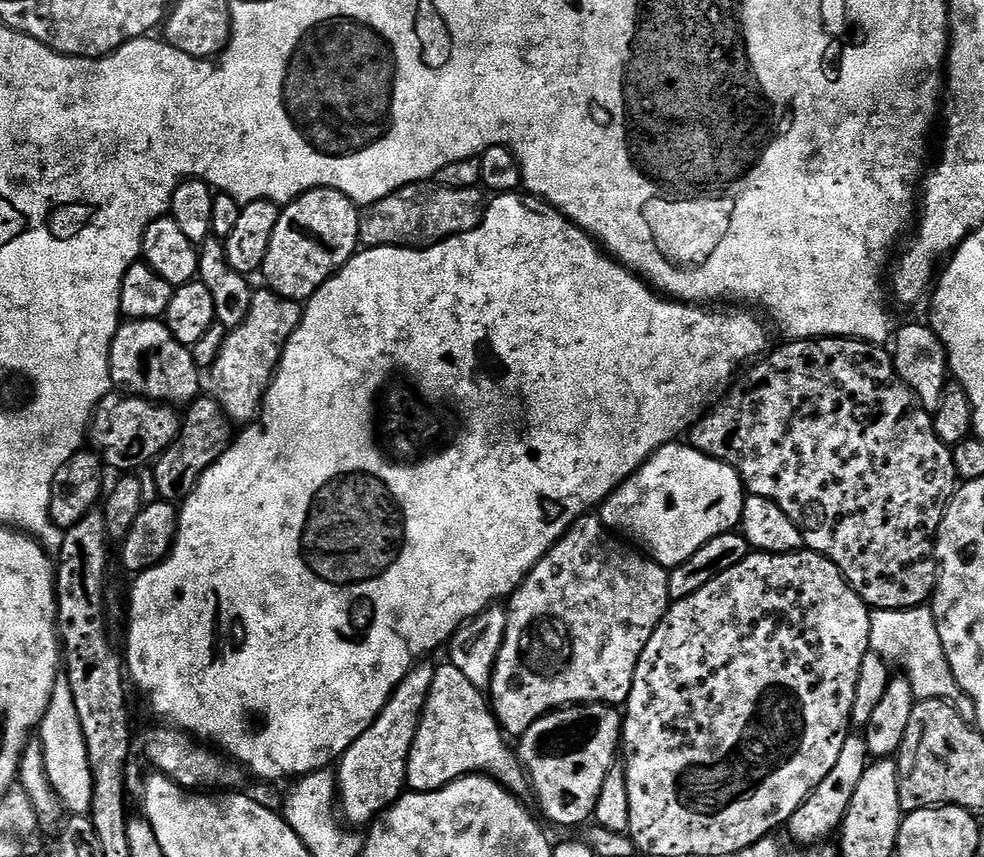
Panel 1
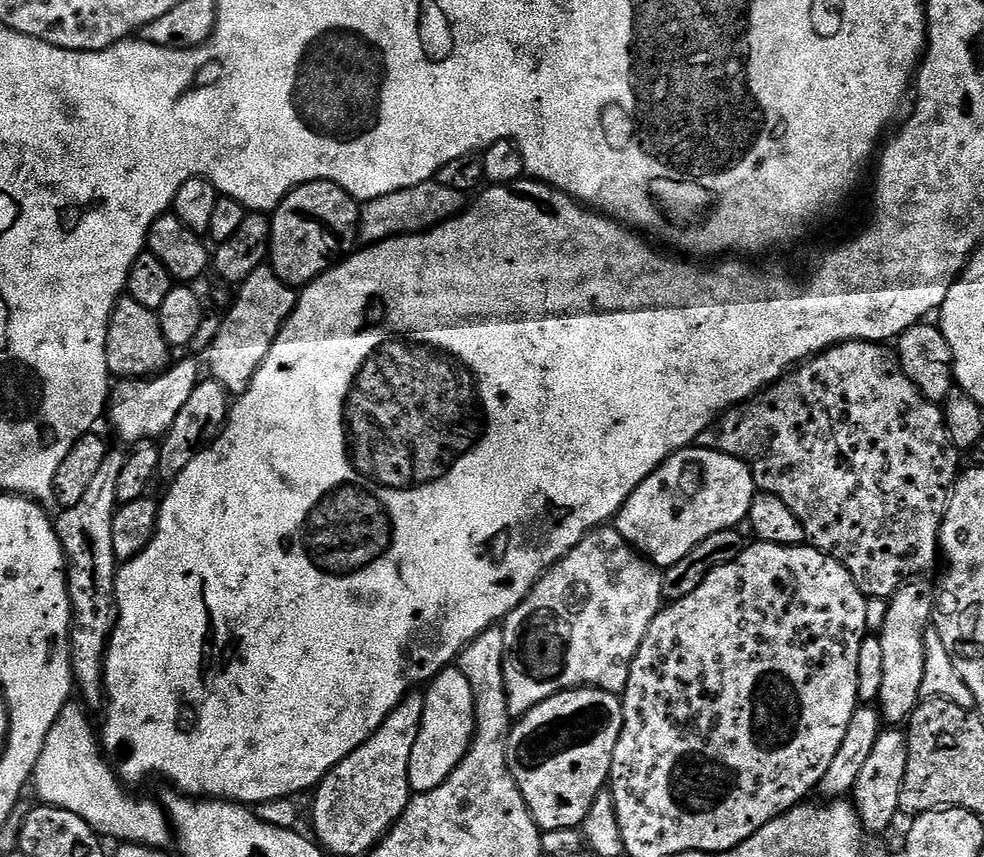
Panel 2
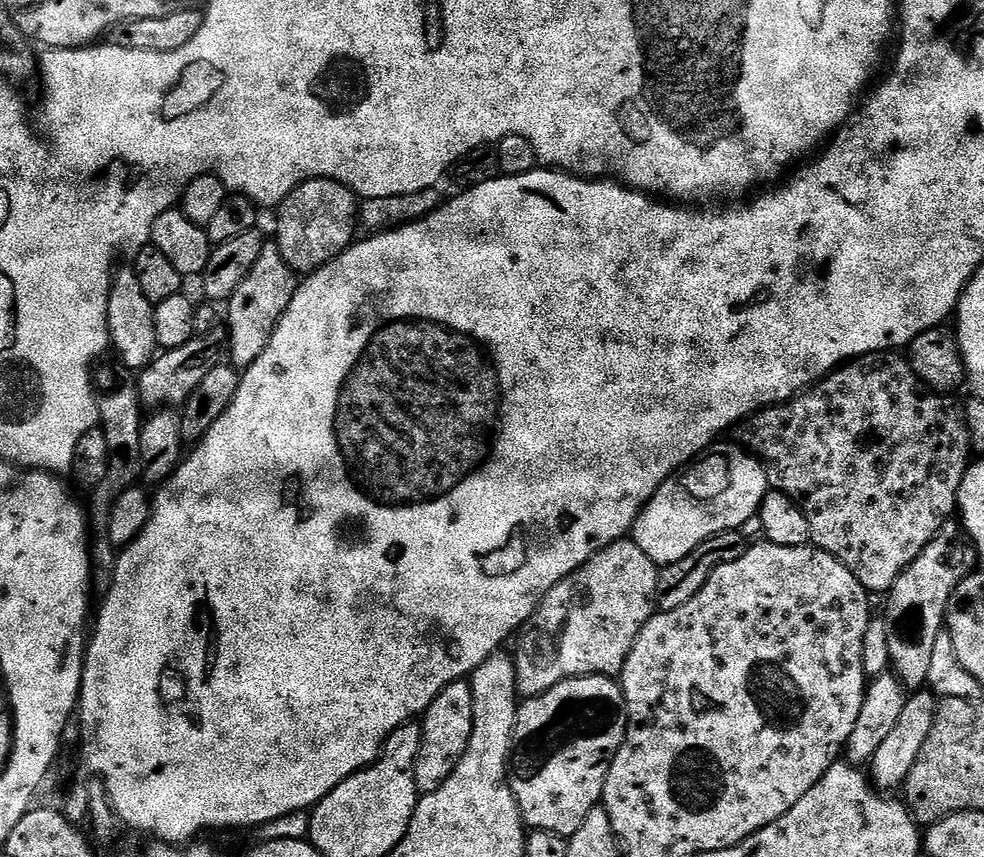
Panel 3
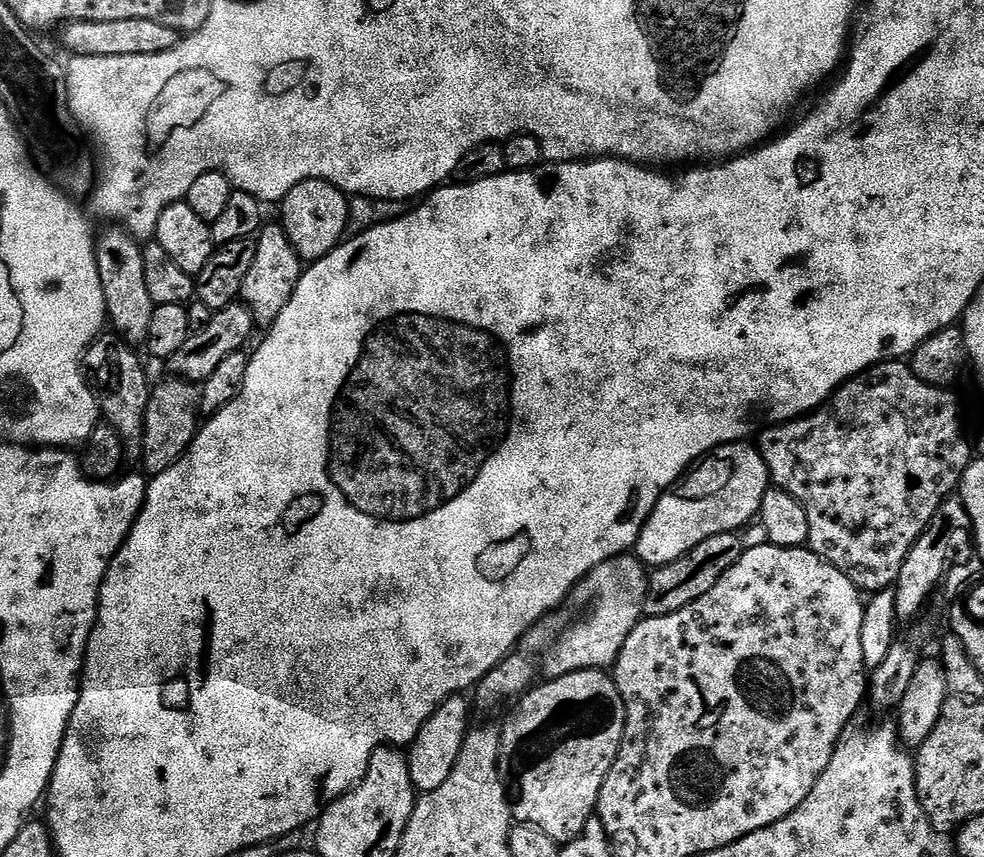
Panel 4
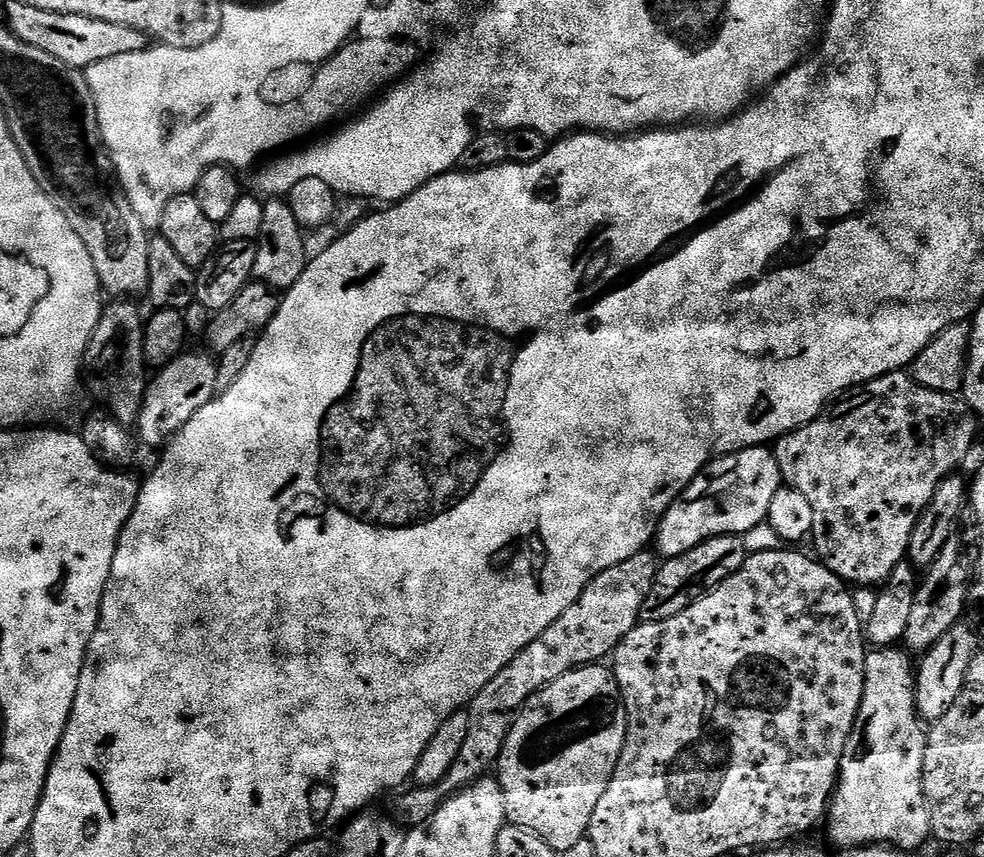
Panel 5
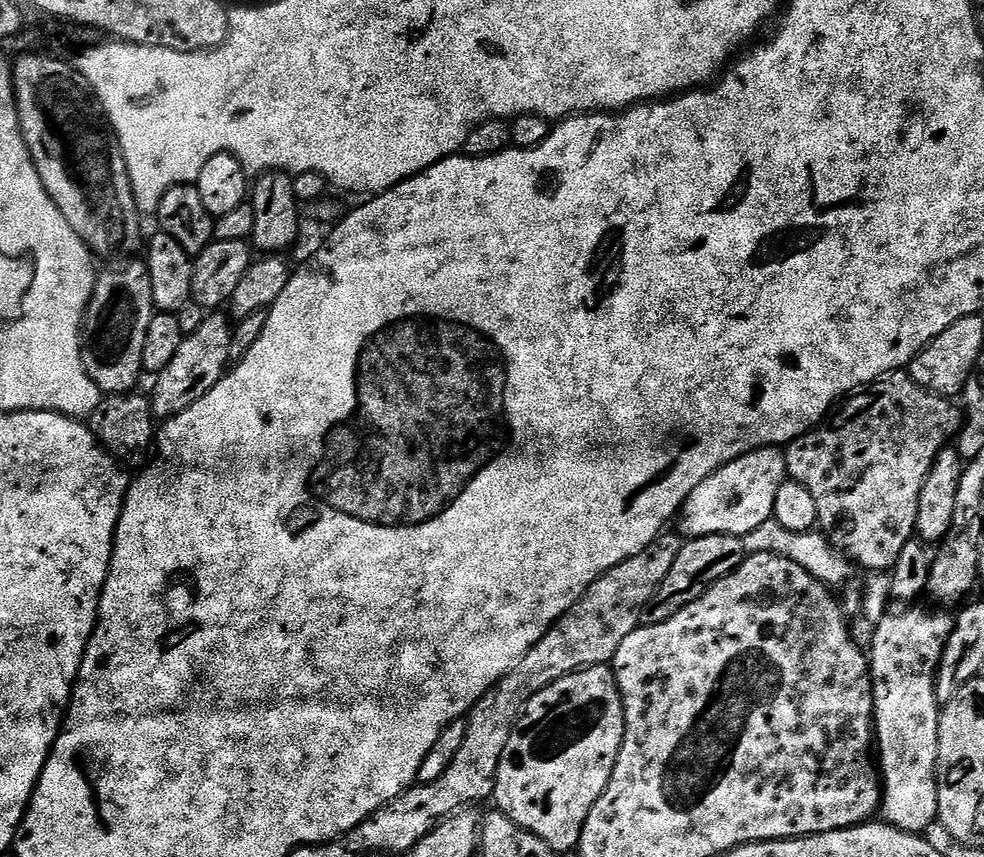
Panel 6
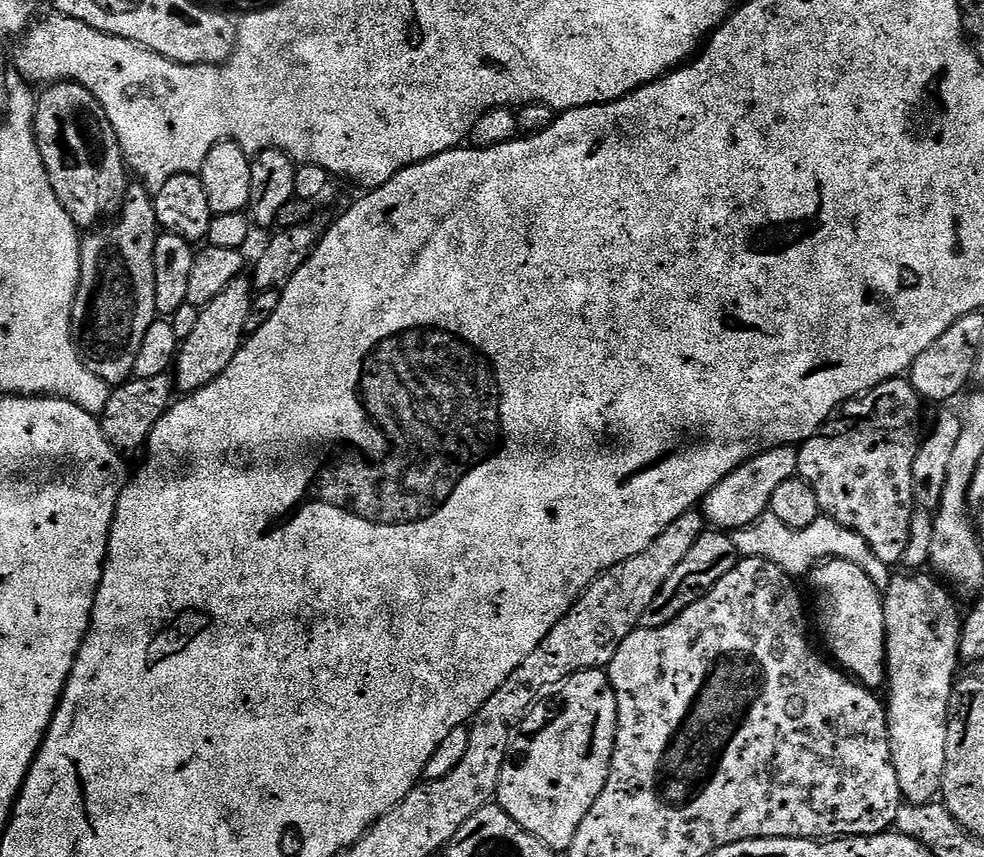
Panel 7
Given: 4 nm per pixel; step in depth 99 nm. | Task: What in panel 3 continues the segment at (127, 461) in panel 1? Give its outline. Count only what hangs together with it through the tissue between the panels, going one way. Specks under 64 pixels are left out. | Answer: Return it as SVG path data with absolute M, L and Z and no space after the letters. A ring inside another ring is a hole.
M218 326L205 336L195 335L186 346L169 348L161 351L156 359L139 373L141 405L152 410L168 410L173 406L182 406L198 390L198 385L206 379L206 374L214 370L214 366L225 363L228 356L227 327Z

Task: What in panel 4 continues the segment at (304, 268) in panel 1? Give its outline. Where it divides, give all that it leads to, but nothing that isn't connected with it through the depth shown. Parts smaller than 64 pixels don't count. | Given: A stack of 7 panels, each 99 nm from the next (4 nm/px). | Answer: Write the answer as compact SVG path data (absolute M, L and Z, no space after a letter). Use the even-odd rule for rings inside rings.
M303 180L286 194L279 205L279 219L301 261L320 260L342 243L348 232L348 202L349 197L341 188L325 180Z

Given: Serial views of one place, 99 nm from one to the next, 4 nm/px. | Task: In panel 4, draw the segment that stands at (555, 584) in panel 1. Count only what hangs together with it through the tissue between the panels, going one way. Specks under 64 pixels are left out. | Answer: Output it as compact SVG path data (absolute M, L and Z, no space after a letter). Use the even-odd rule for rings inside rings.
M635 554L616 556L602 562L572 589L566 606L547 615L530 633L536 648L544 648L542 672L555 678L588 668L608 670L613 667L626 646L626 638L645 619L644 603L648 589L649 569Z

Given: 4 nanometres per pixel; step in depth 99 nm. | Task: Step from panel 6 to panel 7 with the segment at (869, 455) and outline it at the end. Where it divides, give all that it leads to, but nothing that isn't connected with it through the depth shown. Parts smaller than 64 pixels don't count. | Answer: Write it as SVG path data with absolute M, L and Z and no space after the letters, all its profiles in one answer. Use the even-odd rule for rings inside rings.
M893 378L876 385L863 396L858 396L854 400L849 400L846 405L846 413L848 417L841 422L841 432L828 432L811 436L803 444L799 445L798 451L798 476L804 480L814 490L814 494L818 494L818 506L823 515L829 516L834 522L838 522L847 528L853 528L858 534L862 534L862 538L866 538L866 542L870 542L870 550L874 550L874 554L878 554L878 558L882 558L882 562L889 566L896 566L901 563L906 554L906 546L910 542L910 522L912 521L912 513L914 511L914 501L912 499L912 487L914 486L914 458L920 449L922 439L922 431L920 432L920 407L922 401L920 395L912 389L911 383L904 378Z

